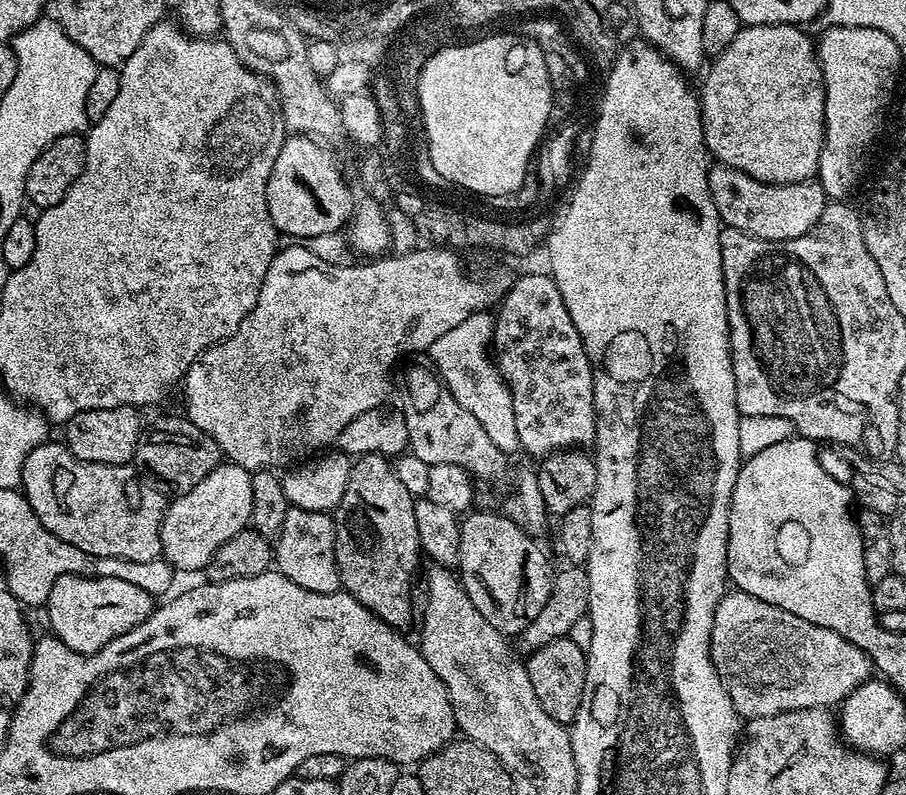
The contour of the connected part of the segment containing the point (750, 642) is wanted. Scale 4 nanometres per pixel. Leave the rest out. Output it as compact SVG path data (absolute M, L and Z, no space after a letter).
M739 590L725 591L714 610L710 658L714 662L714 670L718 670L722 686L726 686L726 694L730 694L737 716L741 718L806 708L828 710L842 704L850 693L874 676L871 658L854 646L854 642L834 634L834 630L826 630L826 626L814 626L814 622L806 622L806 618L790 614L790 610L778 610L778 606L770 606L770 602L762 602L762 598L754 598Z

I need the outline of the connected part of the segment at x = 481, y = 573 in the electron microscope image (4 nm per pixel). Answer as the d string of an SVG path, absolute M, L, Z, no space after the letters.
M472 510L461 519L458 534L458 579L466 590L474 610L503 632L516 638L534 622L534 617L550 598L554 568L548 565L548 556L537 541L523 532L508 516L496 512Z

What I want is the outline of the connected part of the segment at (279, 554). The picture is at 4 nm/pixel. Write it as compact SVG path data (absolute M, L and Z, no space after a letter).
M289 507L286 522L282 522L280 535L274 540L275 567L302 590L314 590L314 594L341 591L338 562L334 558L335 529L336 521L327 511Z

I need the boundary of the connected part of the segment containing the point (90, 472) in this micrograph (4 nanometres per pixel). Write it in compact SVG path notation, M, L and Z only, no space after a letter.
M52 443L30 450L22 466L20 488L38 514L38 522L62 542L98 558L126 558L130 562L161 559L164 493L145 482L135 467L79 460L63 443Z

